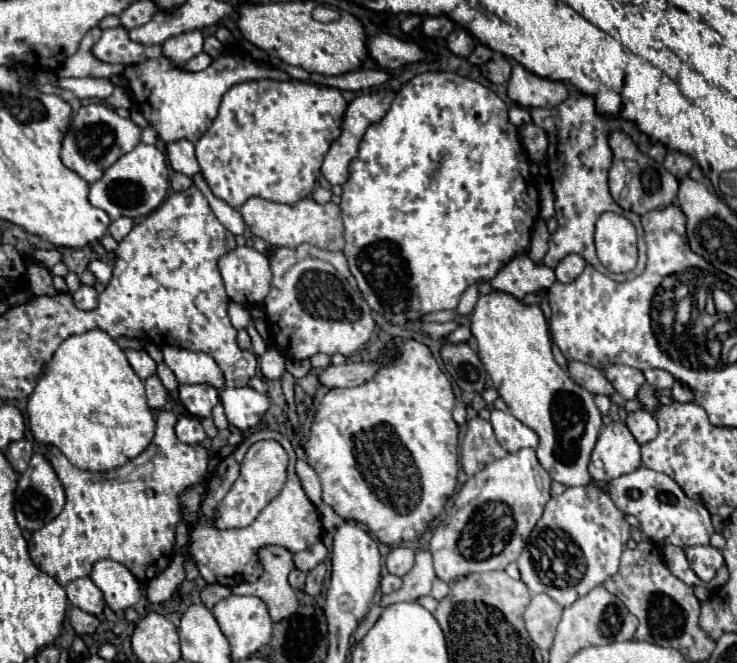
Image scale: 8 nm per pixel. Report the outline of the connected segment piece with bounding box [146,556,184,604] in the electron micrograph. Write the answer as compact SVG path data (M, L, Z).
M174 556L170 566L158 574L156 578L152 578L148 582L148 600L158 604L158 602L166 602L172 598L172 594L176 592L176 588L180 586L180 582L184 580L184 558L182 556Z

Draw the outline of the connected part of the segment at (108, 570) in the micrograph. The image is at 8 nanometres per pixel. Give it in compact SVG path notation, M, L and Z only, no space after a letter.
M98 560L90 574L92 582L102 590L108 608L126 610L140 600L140 584L126 566L114 560Z

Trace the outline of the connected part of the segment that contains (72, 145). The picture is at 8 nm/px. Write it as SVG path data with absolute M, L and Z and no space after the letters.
M94 102L74 112L70 128L62 140L60 156L66 168L74 170L80 178L92 184L98 178L102 178L108 166L112 166L122 154L130 152L138 142L140 142L140 128L130 118L118 116L112 106Z

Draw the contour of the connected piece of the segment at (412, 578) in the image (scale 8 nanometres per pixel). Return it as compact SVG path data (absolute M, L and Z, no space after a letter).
M418 548L414 568L402 578L404 586L394 594L382 596L380 606L390 606L394 602L412 602L420 596L430 594L434 578L436 578L436 574L432 568L432 554L426 548Z

